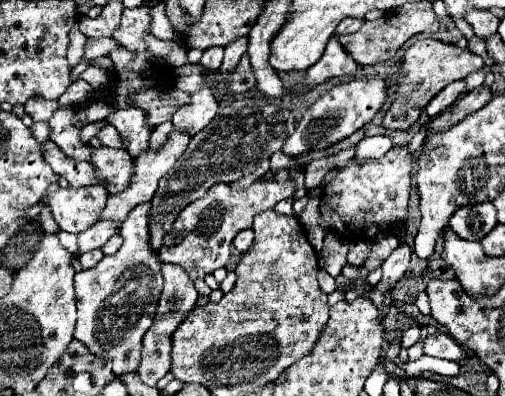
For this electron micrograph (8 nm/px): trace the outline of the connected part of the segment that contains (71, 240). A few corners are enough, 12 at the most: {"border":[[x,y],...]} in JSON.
{"border":[[57,232],[61,244],[75,256],[77,252],[77,234]]}

